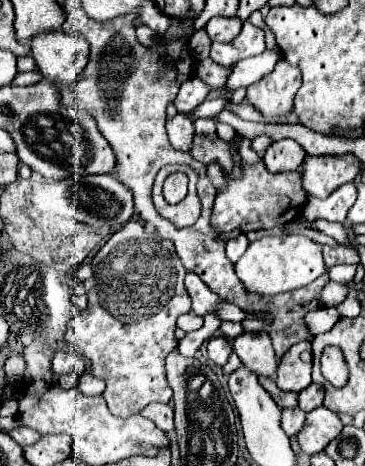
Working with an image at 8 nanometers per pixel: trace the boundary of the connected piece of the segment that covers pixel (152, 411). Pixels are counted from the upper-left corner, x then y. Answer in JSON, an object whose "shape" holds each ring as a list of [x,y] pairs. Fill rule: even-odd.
{"shape":[[[159,402],[147,404],[141,410],[141,416],[149,418],[151,422],[155,422],[161,430],[167,430],[167,432],[173,430],[173,408],[169,404],[159,404]]]}

